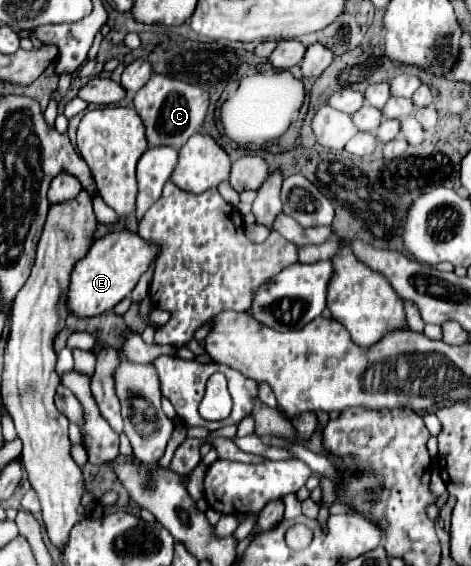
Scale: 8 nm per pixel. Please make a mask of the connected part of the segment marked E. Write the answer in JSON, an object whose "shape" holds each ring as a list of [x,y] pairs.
{"shape":[[[115,231],[97,239],[85,259],[77,261],[71,271],[67,293],[69,313],[85,319],[111,311],[121,299],[125,299],[133,291],[137,279],[147,271],[151,261],[155,261],[155,245],[143,241],[139,235],[133,235],[129,231]]]}

